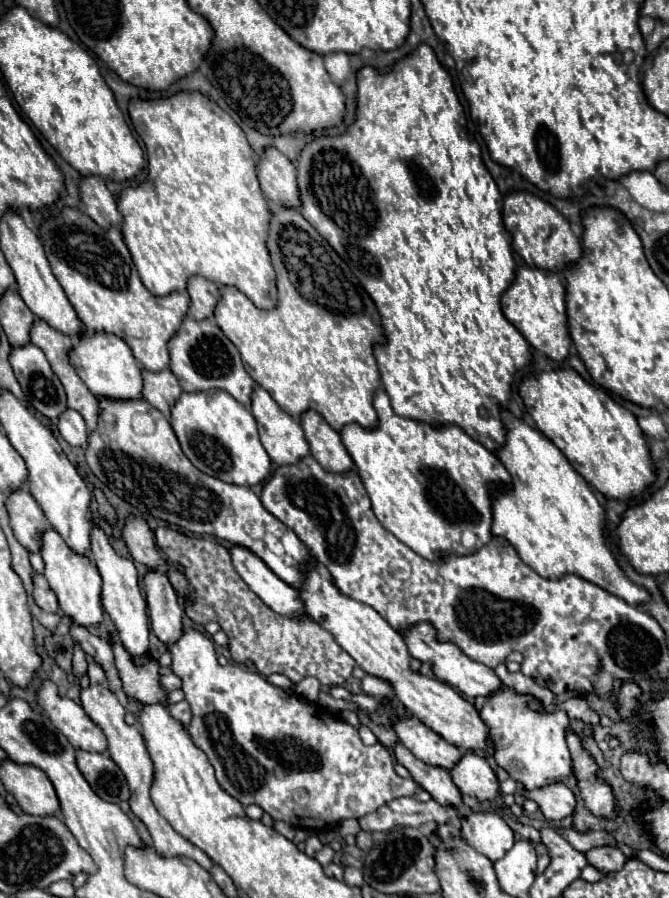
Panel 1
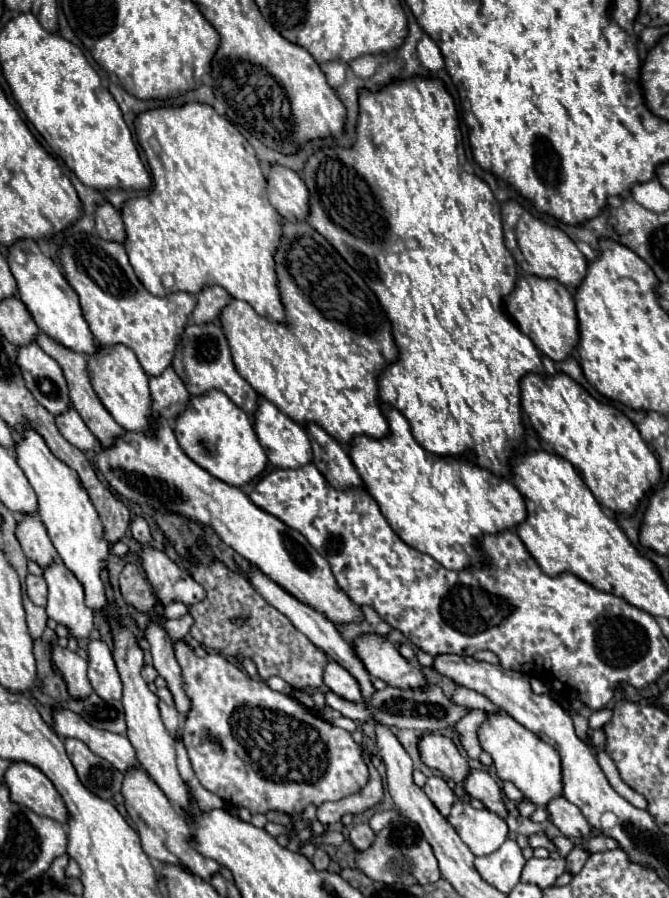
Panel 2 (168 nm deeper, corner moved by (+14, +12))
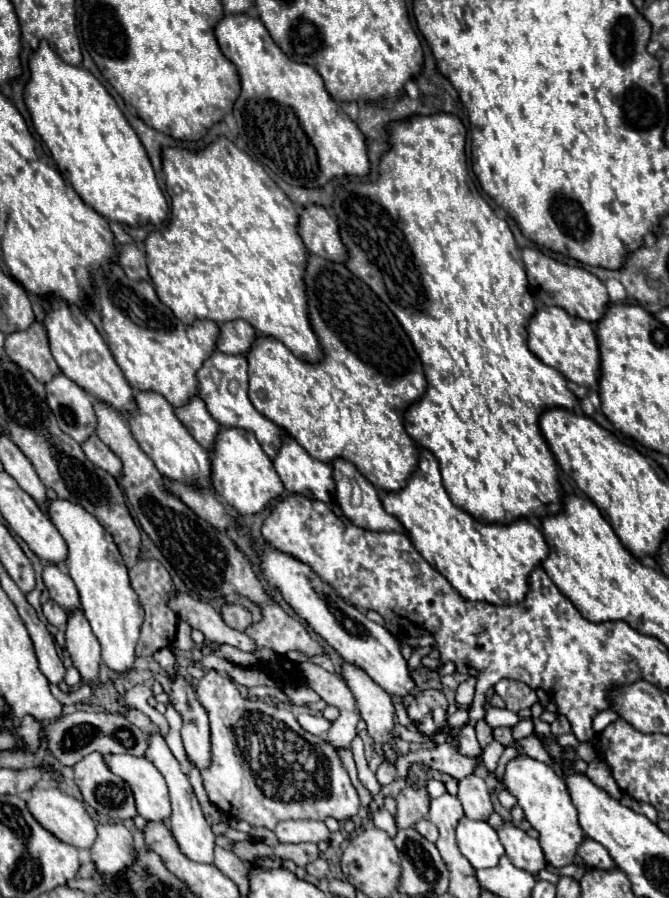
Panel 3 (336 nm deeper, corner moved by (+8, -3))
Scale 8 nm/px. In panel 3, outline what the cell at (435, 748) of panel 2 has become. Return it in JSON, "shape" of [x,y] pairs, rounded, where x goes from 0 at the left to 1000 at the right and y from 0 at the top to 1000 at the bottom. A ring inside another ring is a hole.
{"shape":[[[712,862],[688,869],[685,889],[694,898],[694,906],[706,913],[729,913],[732,906],[738,904],[726,871]]]}

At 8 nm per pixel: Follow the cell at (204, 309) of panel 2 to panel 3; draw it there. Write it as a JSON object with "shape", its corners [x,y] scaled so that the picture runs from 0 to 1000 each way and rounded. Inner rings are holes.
{"shape":[[[350,356],[338,359],[329,365],[329,381],[326,390],[335,394],[371,394],[377,383],[383,381],[383,367],[365,359],[365,356]]]}

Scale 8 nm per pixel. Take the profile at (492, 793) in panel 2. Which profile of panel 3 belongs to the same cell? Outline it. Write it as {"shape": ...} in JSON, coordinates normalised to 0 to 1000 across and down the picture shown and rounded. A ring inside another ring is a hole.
{"shape":[[[756,915],[744,924],[744,931],[750,942],[756,944],[756,953],[765,958],[771,967],[792,971],[795,976],[816,967],[816,955],[804,935],[792,933],[783,924],[771,922],[765,915]]]}

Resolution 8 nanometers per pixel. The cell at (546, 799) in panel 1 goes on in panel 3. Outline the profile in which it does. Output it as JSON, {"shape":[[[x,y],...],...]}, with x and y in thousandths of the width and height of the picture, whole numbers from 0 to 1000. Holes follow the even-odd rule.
{"shape":[[[873,933],[870,942],[864,944],[864,953],[876,960],[879,967],[894,967],[894,969],[915,969],[915,967],[921,967],[921,962],[912,955],[909,947],[900,940],[894,940],[894,938],[882,935],[882,933]]]}

